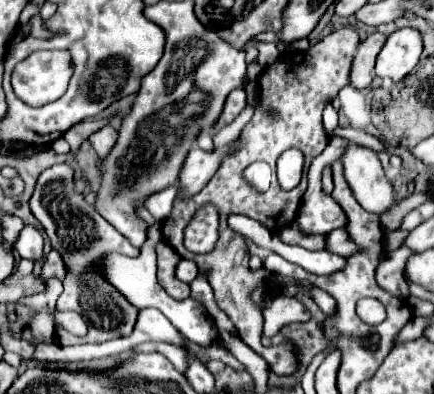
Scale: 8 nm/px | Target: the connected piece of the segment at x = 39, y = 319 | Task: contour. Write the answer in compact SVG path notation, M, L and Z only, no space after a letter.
M51 278L47 282L45 294L35 294L33 298L23 298L21 302L17 302L17 306L27 306L31 310L29 330L35 346L49 346L54 343L53 312L61 292L63 292L61 280Z

